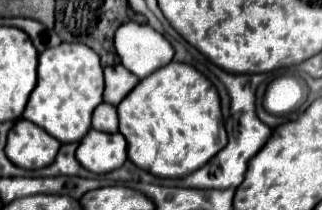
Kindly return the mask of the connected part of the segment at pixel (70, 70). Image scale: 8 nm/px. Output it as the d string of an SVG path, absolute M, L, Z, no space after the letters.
M59 44L55 48L45 50L39 56L37 86L29 96L23 118L31 120L37 126L41 126L43 130L47 130L53 138L57 138L63 144L81 142L81 138L91 128L91 114L101 102L103 102L103 68L99 64L99 56L85 44Z

